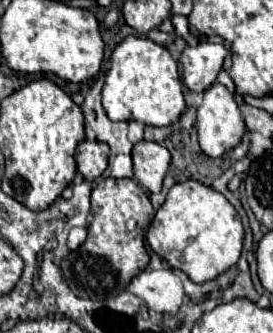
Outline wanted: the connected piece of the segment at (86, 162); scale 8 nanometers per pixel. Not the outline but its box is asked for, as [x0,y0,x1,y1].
[75,140,109,182]

